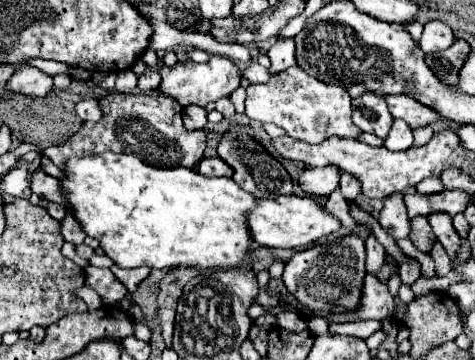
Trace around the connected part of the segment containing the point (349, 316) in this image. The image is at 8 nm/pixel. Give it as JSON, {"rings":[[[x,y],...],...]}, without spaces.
{"rings":[[[373,273],[365,275],[365,285],[361,291],[361,313],[339,313],[333,315],[335,323],[359,321],[359,319],[377,319],[385,321],[393,315],[393,297],[385,283],[381,283]]]}

